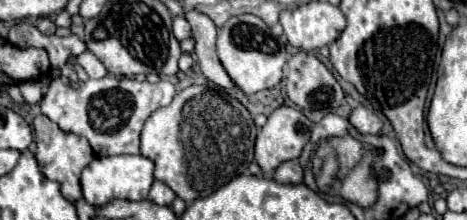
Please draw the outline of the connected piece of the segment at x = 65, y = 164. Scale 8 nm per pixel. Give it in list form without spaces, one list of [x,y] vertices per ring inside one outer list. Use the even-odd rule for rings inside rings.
[[[36,115],[34,117],[34,141],[36,141],[36,159],[40,163],[40,171],[62,185],[62,195],[68,201],[78,201],[82,199],[82,189],[80,189],[80,173],[82,169],[94,159],[92,147],[84,137],[76,137],[74,133],[64,133],[56,123],[52,123],[46,115]]]

